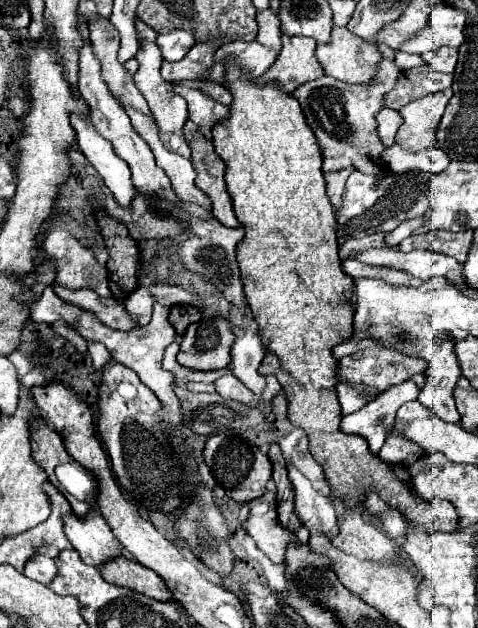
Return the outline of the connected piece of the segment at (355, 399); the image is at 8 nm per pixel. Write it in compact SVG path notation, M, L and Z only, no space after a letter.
M339 383L337 385L337 395L339 395L343 415L349 415L349 413L361 409L363 405L367 405L375 397L375 395L367 393L367 387L363 391L363 385L353 387L353 383Z

